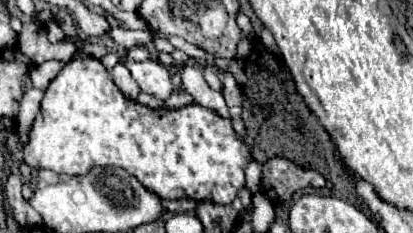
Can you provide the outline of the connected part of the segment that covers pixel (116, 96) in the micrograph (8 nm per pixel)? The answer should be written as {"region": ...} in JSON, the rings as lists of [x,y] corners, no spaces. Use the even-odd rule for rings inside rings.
{"region":[[[73,58],[51,80],[41,100],[41,110],[33,122],[29,144],[23,148],[25,162],[31,168],[49,168],[59,174],[87,174],[93,166],[121,166],[131,176],[137,176],[141,184],[155,192],[159,198],[193,198],[209,200],[217,204],[231,204],[237,190],[245,186],[245,166],[249,164],[249,148],[237,140],[231,120],[217,116],[215,112],[189,104],[179,110],[151,110],[135,100],[123,96],[115,86],[105,66],[97,58]]]}

